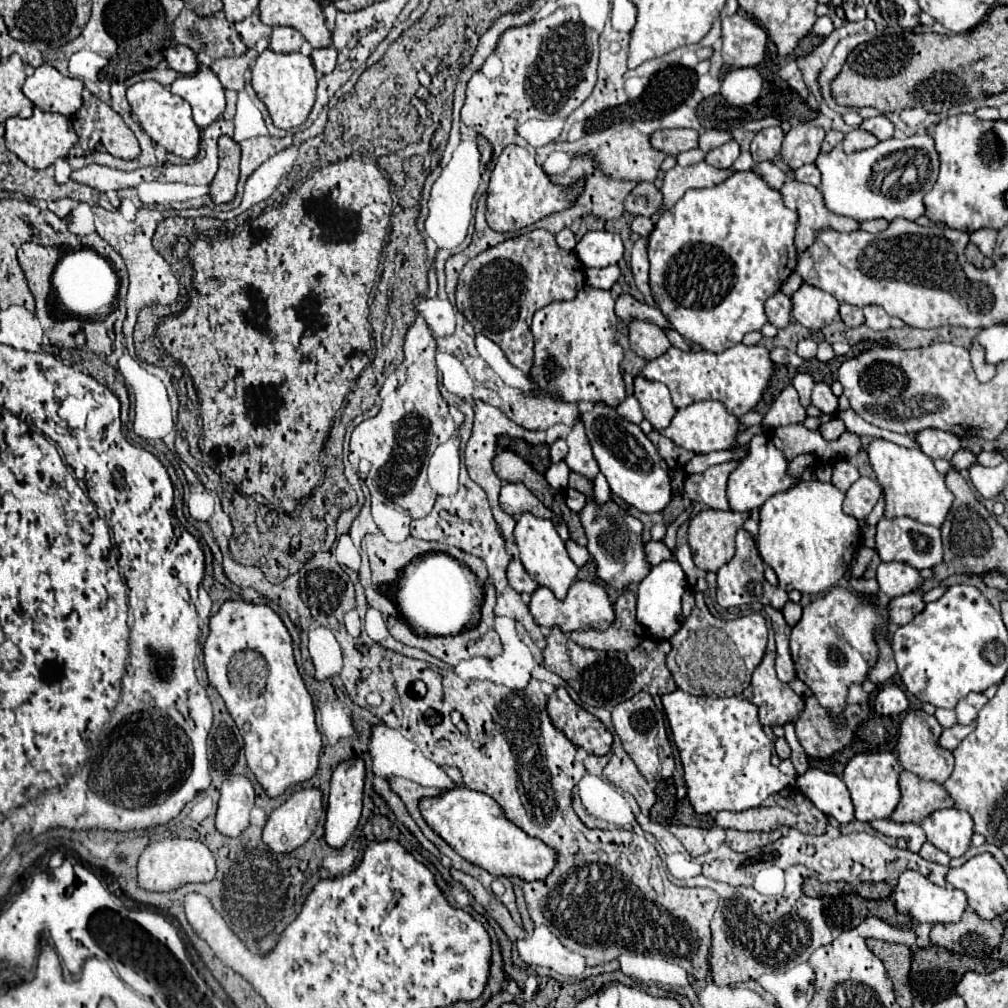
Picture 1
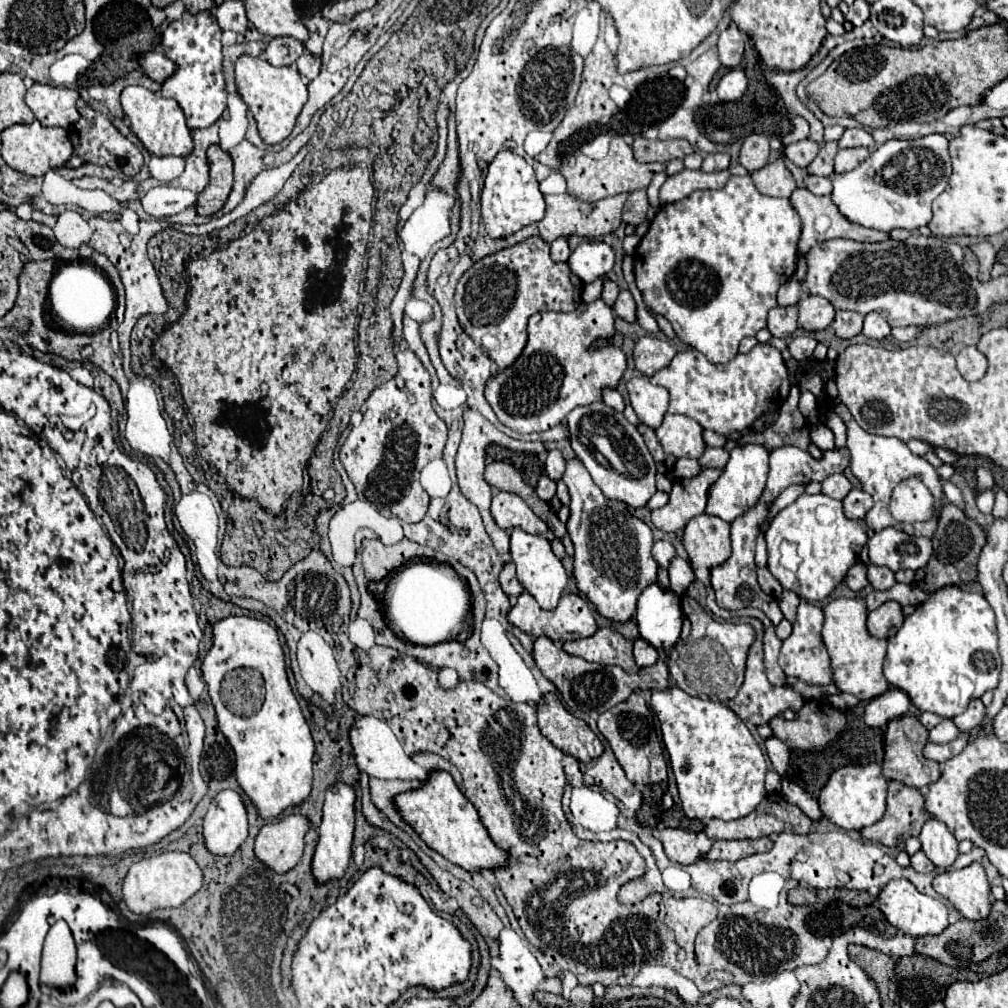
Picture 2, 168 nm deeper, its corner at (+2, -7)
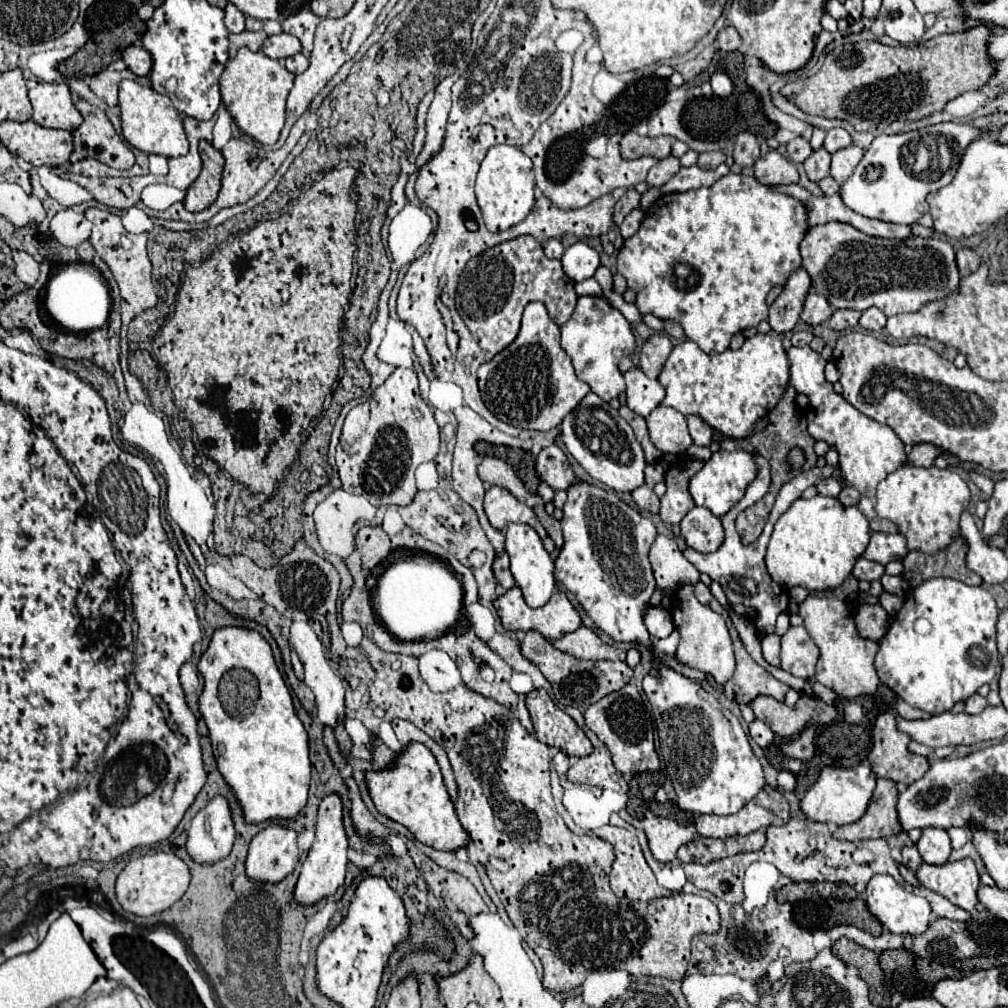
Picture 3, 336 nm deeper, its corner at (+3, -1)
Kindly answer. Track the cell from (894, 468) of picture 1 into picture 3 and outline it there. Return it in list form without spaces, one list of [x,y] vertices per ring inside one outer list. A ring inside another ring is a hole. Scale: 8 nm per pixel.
[[[790,347],[788,349],[788,361],[790,361],[790,385],[808,397],[808,433],[814,439],[824,439],[828,445],[836,447],[840,453],[840,471],[842,477],[856,487],[862,493],[860,503],[856,505],[868,519],[872,531],[884,531],[884,533],[896,533],[898,527],[876,515],[874,503],[876,503],[876,487],[884,477],[888,477],[892,471],[908,465],[908,455],[904,451],[904,443],[896,437],[896,433],[878,421],[872,421],[864,417],[860,411],[852,409],[848,401],[844,401],[842,395],[834,393],[832,385],[824,379],[824,365],[826,361],[820,357],[820,353],[806,347]]]

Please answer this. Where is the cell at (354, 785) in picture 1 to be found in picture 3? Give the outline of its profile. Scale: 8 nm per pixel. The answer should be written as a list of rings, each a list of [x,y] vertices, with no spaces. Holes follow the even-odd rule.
[[[328,793],[318,809],[318,823],[316,823],[316,839],[308,851],[306,861],[302,863],[302,871],[294,889],[296,901],[302,905],[314,905],[320,899],[336,893],[336,889],[344,883],[344,873],[348,865],[348,839],[342,821],[342,799],[338,793]]]

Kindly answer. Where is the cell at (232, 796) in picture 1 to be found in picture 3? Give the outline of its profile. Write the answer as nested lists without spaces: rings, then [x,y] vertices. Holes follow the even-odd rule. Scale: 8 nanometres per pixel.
[[[218,795],[192,819],[186,849],[194,861],[218,861],[226,857],[236,841],[236,827],[228,799]]]

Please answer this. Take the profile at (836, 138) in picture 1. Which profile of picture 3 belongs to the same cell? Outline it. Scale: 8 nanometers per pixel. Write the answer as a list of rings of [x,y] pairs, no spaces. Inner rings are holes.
[[[820,147],[804,161],[804,167],[806,167],[806,175],[812,181],[820,181],[828,177],[830,175],[830,153],[824,147]]]

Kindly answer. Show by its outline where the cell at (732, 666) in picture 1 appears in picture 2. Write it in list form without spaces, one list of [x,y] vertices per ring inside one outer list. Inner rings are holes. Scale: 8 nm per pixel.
[[[687,595],[681,597],[681,609],[683,615],[691,621],[691,635],[685,641],[679,641],[669,653],[671,677],[689,695],[701,699],[707,697],[721,703],[733,699],[743,683],[747,651],[755,639],[753,627],[745,623],[719,623],[695,599]]]

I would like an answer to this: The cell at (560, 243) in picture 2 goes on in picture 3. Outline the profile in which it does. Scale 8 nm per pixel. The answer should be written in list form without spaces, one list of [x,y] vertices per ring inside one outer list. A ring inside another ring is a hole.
[[[550,239],[550,241],[546,241],[546,243],[544,243],[544,253],[546,253],[546,257],[550,257],[550,259],[560,259],[562,253],[564,253],[564,247],[562,247],[560,239]]]

